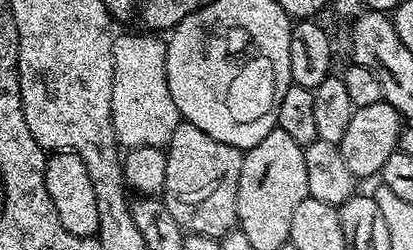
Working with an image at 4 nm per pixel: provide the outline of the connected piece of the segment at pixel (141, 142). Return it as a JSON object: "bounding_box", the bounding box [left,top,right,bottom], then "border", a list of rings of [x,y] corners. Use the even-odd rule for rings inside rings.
{"bounding_box":[111,33,182,149],"border":[[[119,33],[113,37],[111,46],[114,74],[120,76],[124,66],[128,70],[132,70],[132,72],[126,72],[126,74],[132,74],[132,80],[134,80],[136,74],[140,74],[140,100],[134,94],[138,90],[138,86],[136,88],[134,86],[124,88],[122,82],[112,84],[116,87],[116,92],[111,92],[111,123],[114,124],[117,143],[127,149],[134,147],[167,147],[170,136],[174,134],[175,128],[182,120],[177,105],[174,104],[173,98],[170,96],[168,85],[166,82],[162,82],[162,86],[160,86],[160,74],[165,74],[167,41],[152,34],[145,35],[120,35]],[[150,78],[152,80],[158,78],[158,84],[154,82],[152,86],[150,84],[142,86],[142,80],[150,80]],[[160,88],[162,88],[162,98],[160,98]]]}

